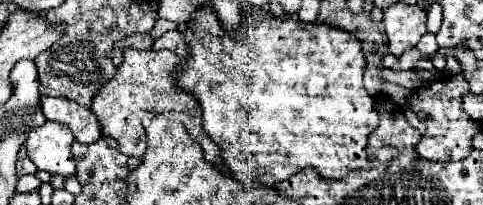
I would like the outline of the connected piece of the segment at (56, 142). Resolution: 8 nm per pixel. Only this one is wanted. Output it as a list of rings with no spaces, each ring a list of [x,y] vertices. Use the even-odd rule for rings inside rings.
[[[46,122],[44,126],[30,130],[26,140],[28,158],[38,166],[38,170],[60,174],[64,178],[74,176],[76,162],[70,152],[72,142],[74,136],[68,126]]]

